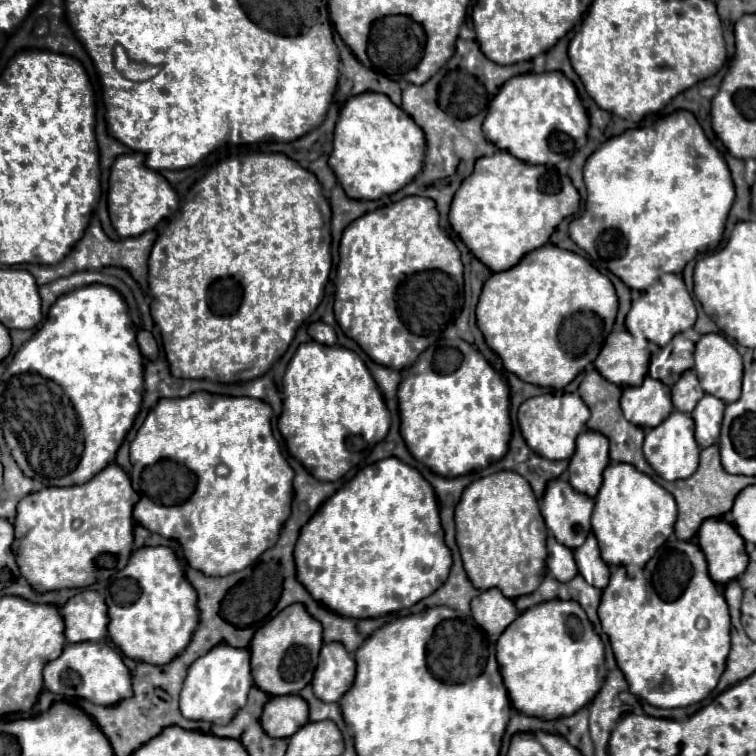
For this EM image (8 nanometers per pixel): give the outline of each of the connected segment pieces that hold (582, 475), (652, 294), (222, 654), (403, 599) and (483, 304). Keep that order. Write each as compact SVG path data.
M584 430L576 438L576 452L570 458L568 474L576 492L594 498L602 484L602 472L608 466L608 438L600 432Z
M674 272L664 274L652 288L648 288L644 292L634 290L634 288L630 288L630 290L632 305L628 316L626 316L628 332L632 332L632 334L640 332L640 334L644 334L646 340L650 340L658 346L664 346L672 340L672 336L694 326L696 306L694 306L692 296L686 290L682 272L680 274L674 274Z
M218 644L206 656L198 658L184 680L180 692L180 712L188 720L206 722L226 722L246 704L248 690L252 688L250 674L250 652L242 648L232 648L228 644Z
M386 458L386 460L380 460L376 464L370 464L370 466L362 468L334 496L330 496L320 506L320 510L302 526L298 542L296 542L296 548L294 548L294 562L296 562L296 578L298 578L298 582L304 584L304 588L310 592L310 596L316 602L322 602L324 606L328 606L332 612L336 612L340 616L358 620L358 618L378 618L378 616L384 616L384 614L390 614L390 612L398 612L398 610L414 606L422 598L430 596L448 578L448 572L450 572L450 566L452 566L452 556L450 556L450 550L444 544L444 532L442 532L442 526L440 526L438 504L436 504L436 494L434 494L432 486L422 478L422 474L416 468L400 462L398 458Z
M544 244L526 254L514 268L492 274L484 282L476 306L478 328L488 348L502 358L504 368L524 382L556 390L566 388L590 362L596 360L606 336L612 332L616 312L618 296L610 278L594 268L586 258L554 244Z

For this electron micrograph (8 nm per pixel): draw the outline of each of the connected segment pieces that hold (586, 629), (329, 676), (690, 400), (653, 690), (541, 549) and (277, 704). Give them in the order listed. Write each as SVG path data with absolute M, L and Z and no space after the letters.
M550 600L522 612L498 638L496 656L508 698L526 716L556 720L588 706L606 678L604 644L578 602Z
M336 642L324 644L312 680L316 698L324 702L338 702L342 694L352 686L354 674L356 674L356 662L346 652L346 648Z
M692 370L684 372L684 376L680 376L680 380L672 386L672 402L678 412L690 414L702 396L704 390L700 388L700 382Z
M676 536L666 544L666 560L656 558L656 586L650 582L648 568L640 570L634 578L628 578L624 566L612 570L610 584L602 592L598 608L604 634L610 638L610 646L616 656L616 664L628 682L628 690L656 708L680 708L702 702L718 684L724 672L724 660L730 648L730 616L728 604L716 584L712 584L706 560L694 542L682 542Z
M502 470L472 482L464 490L462 500L456 506L456 544L460 548L464 570L478 590L498 588L508 598L518 598L534 592L544 578L548 552L546 552L546 524L530 484L512 470Z
M298 694L272 696L262 712L262 728L272 738L290 738L308 722L308 704Z

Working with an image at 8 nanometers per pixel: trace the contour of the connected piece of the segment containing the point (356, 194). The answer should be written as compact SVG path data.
M364 92L364 94L352 96L344 104L344 110L340 112L340 118L334 128L334 150L330 154L328 164L334 170L348 198L378 200L382 196L394 194L396 190L404 188L408 182L414 180L414 176L422 170L424 150L426 150L426 140L424 140L422 128L402 108L392 104L390 98L384 94Z

